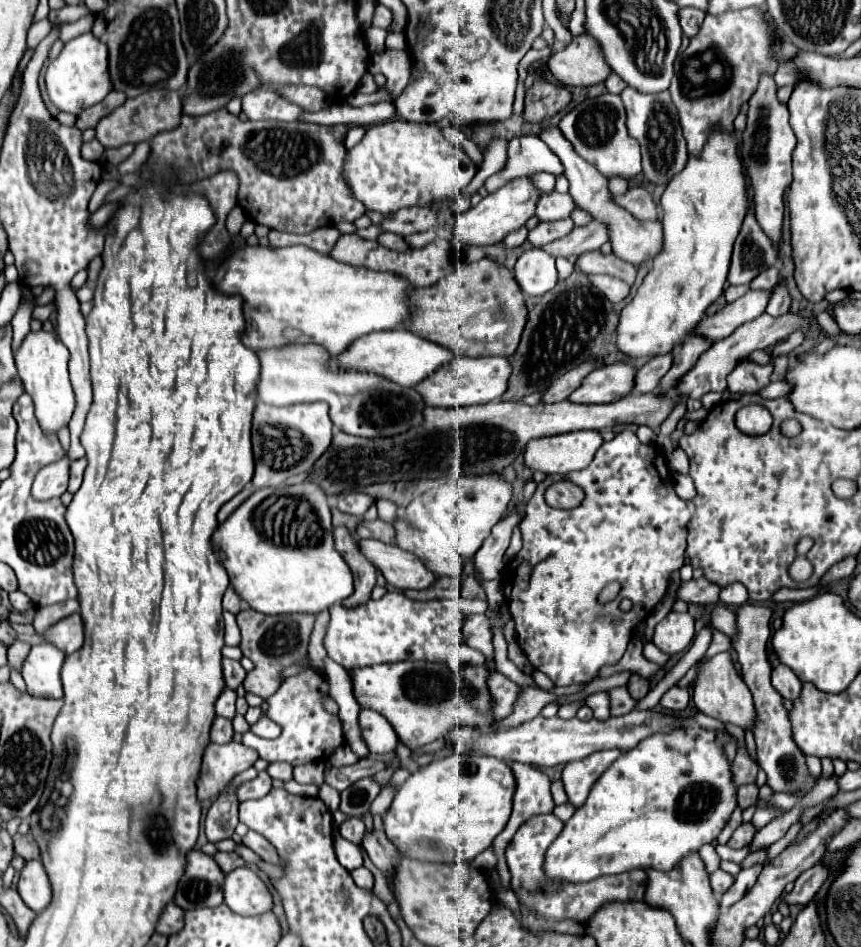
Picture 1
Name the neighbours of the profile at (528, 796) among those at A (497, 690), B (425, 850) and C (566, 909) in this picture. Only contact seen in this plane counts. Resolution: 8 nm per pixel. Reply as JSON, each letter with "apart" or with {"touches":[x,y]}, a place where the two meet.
{"A":"apart","B":{"touches":[511,804]},"C":{"touches":[512,839]}}

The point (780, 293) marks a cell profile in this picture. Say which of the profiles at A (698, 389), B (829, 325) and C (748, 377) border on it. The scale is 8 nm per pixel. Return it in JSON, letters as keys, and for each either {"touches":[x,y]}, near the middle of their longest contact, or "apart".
{"A":{"touches":[778,315]},"B":"apart","C":"apart"}

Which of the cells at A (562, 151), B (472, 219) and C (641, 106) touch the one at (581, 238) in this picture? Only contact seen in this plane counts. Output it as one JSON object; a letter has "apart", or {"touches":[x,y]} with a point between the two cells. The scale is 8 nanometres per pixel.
{"A":{"touches":[606,226]},"B":"apart","C":"apart"}

